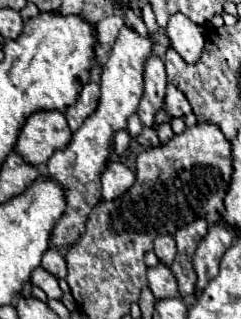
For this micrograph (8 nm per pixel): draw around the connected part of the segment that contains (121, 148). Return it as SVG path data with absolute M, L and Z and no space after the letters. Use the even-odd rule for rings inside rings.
M121 130L121 132L117 132L114 136L113 144L114 151L110 155L109 160L119 159L122 154L127 150L127 146L129 146L129 134L127 134L127 130Z

